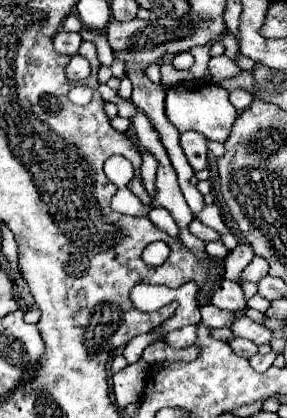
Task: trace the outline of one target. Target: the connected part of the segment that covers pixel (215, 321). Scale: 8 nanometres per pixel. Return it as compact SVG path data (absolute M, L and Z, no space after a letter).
M207 304L199 308L201 314L201 322L211 328L221 328L234 317L234 312L230 310L222 310L213 304Z

